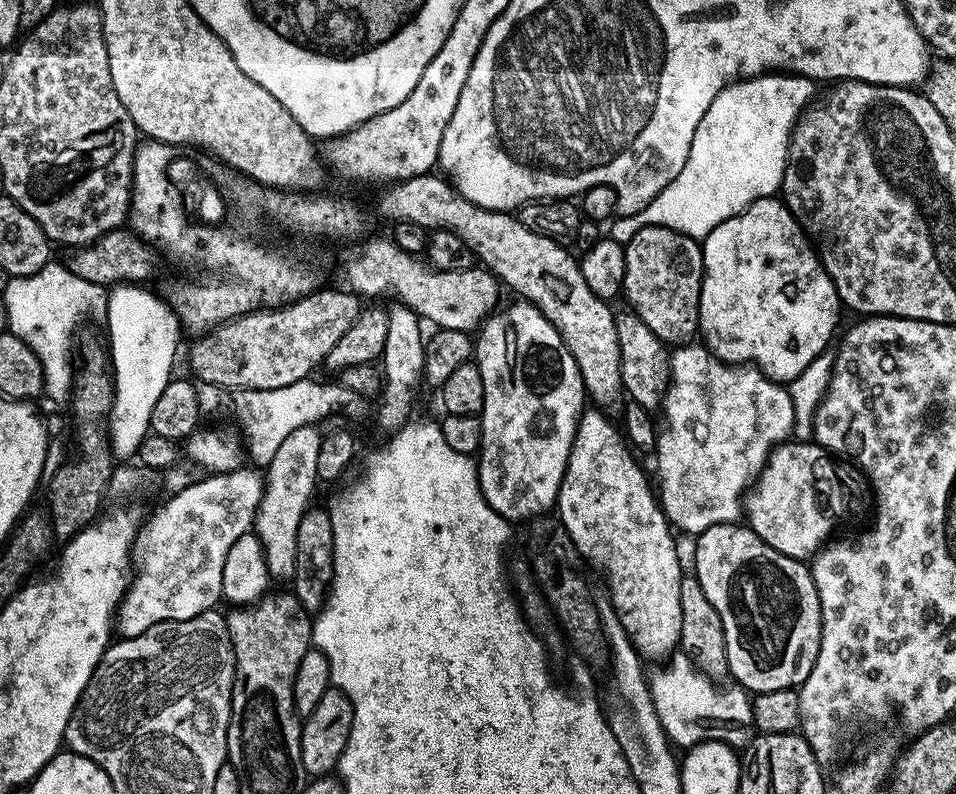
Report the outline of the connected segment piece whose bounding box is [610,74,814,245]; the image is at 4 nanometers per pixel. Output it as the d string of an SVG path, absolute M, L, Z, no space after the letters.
M795 74L754 76L733 82L723 88L718 98L710 102L710 110L702 114L702 122L698 122L698 130L694 130L694 142L690 146L686 166L682 166L678 178L671 180L642 210L638 210L632 216L620 216L611 225L613 226L610 232L611 239L627 245L629 238L638 234L638 230L642 230L647 224L657 224L663 228L672 228L700 242L719 224L732 216L737 216L743 208L750 206L761 196L776 196L788 161L792 129L795 128L800 113L813 99L812 88L814 88L813 81L806 76Z

